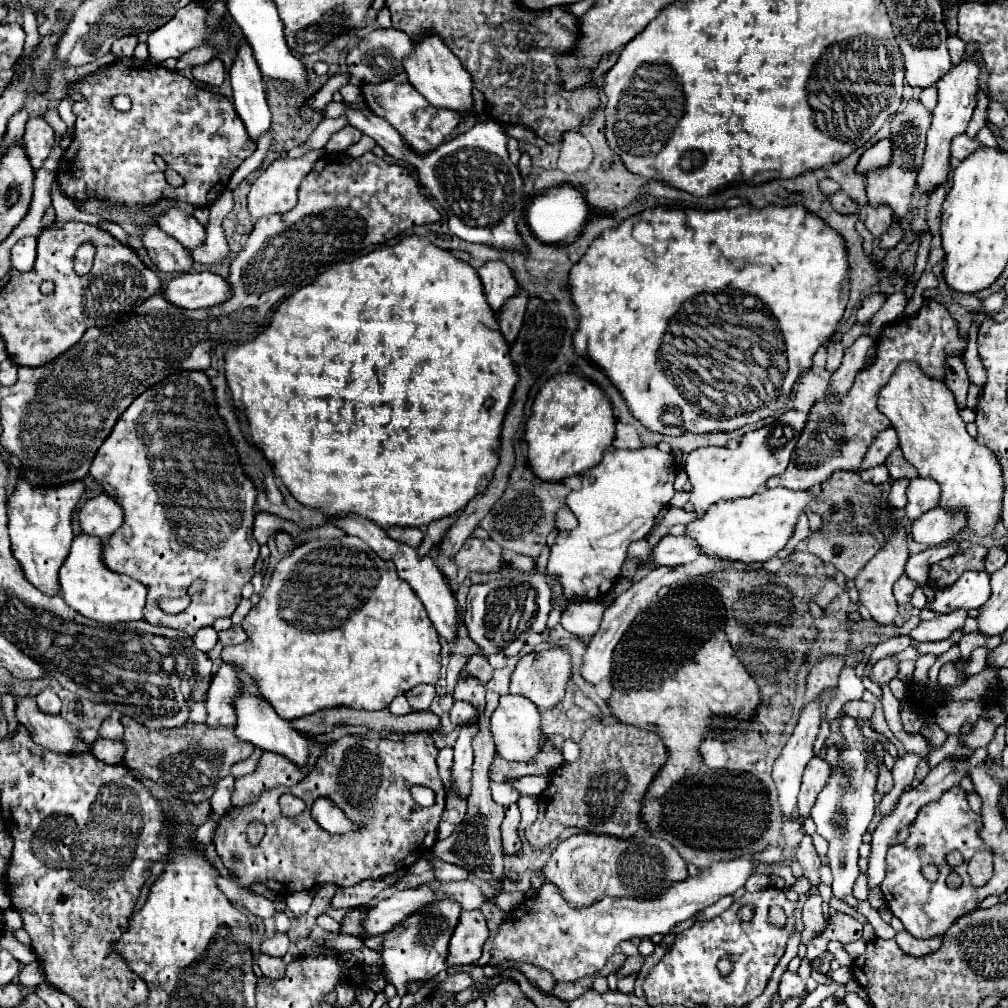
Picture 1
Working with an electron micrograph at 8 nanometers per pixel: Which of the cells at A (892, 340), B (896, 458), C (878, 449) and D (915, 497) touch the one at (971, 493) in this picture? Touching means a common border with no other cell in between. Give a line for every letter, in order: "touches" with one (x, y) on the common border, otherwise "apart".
A: touches (888, 382)
B: touches (909, 462)
C: touches (897, 435)
D: touches (937, 484)

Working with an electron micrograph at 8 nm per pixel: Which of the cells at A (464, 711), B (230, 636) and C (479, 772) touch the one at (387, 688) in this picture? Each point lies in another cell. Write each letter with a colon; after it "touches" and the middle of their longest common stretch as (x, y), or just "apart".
A: apart
B: touches (241, 643)
C: apart

